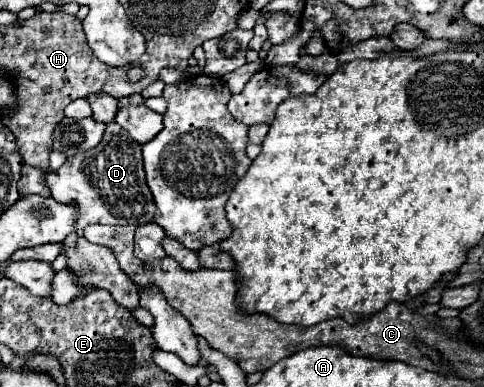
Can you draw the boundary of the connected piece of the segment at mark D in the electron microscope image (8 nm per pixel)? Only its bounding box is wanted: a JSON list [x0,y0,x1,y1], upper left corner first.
[46,123,156,229]

